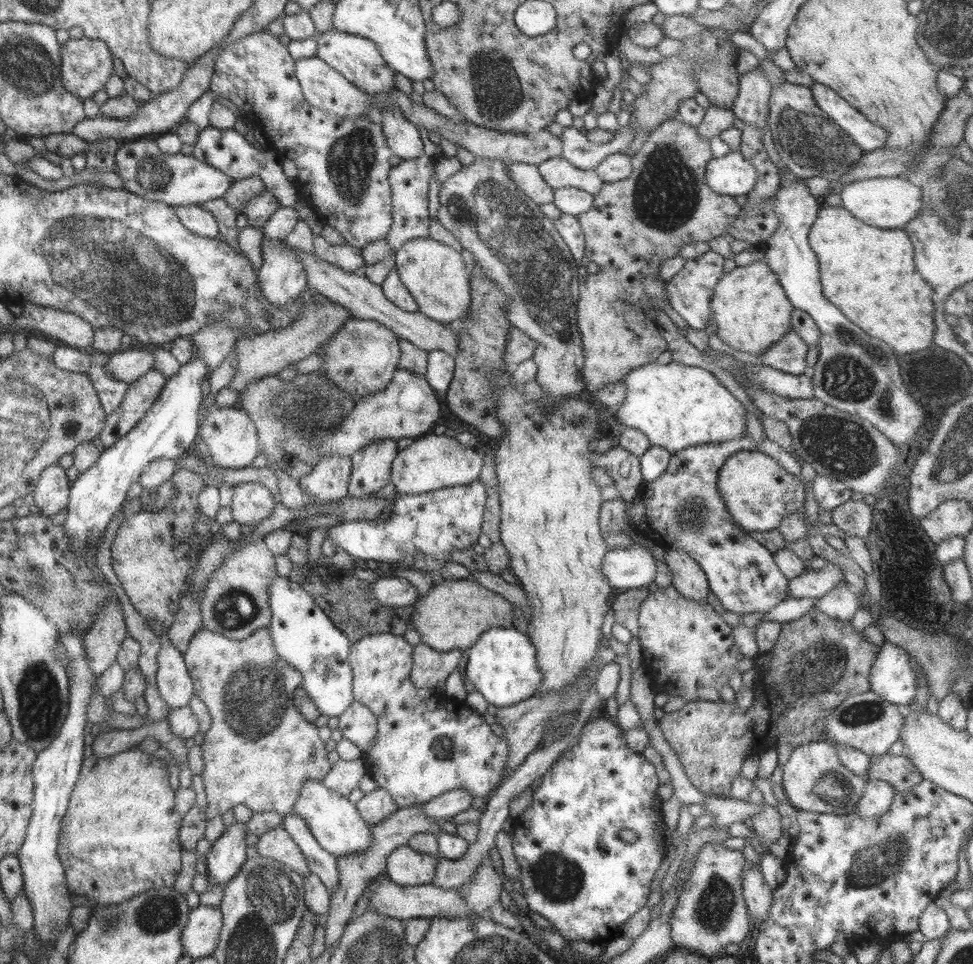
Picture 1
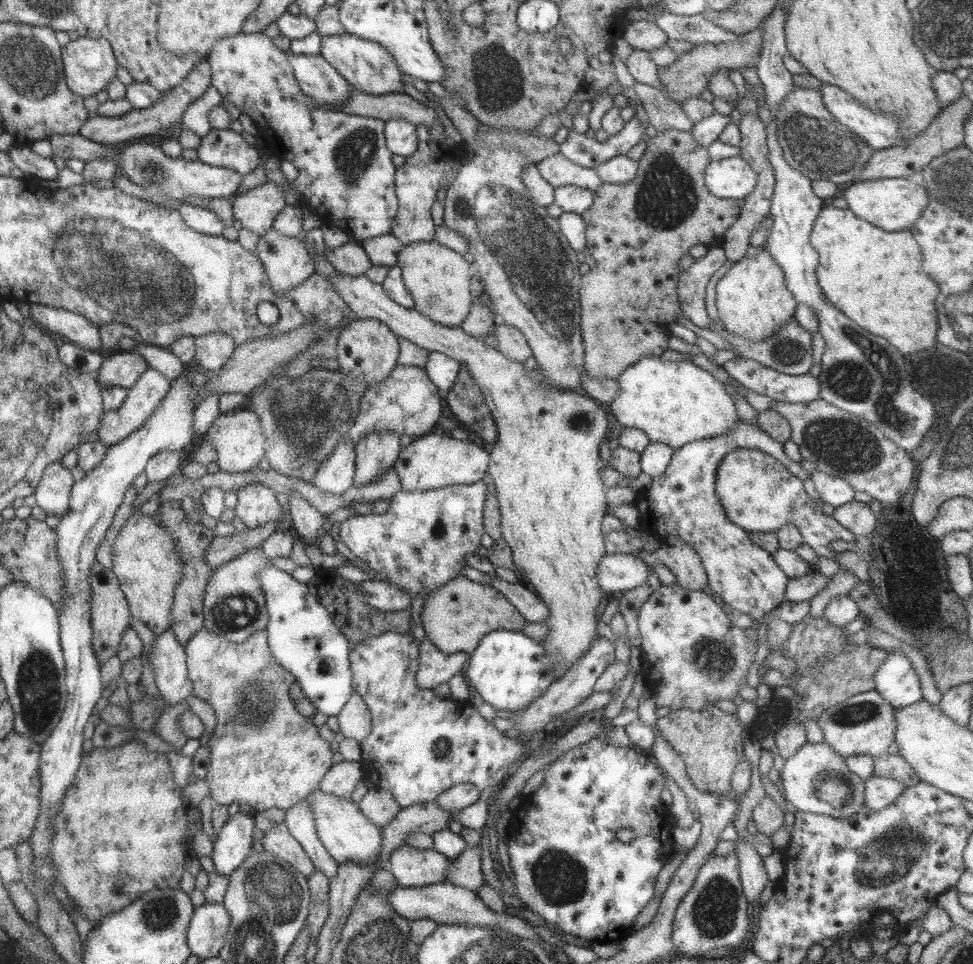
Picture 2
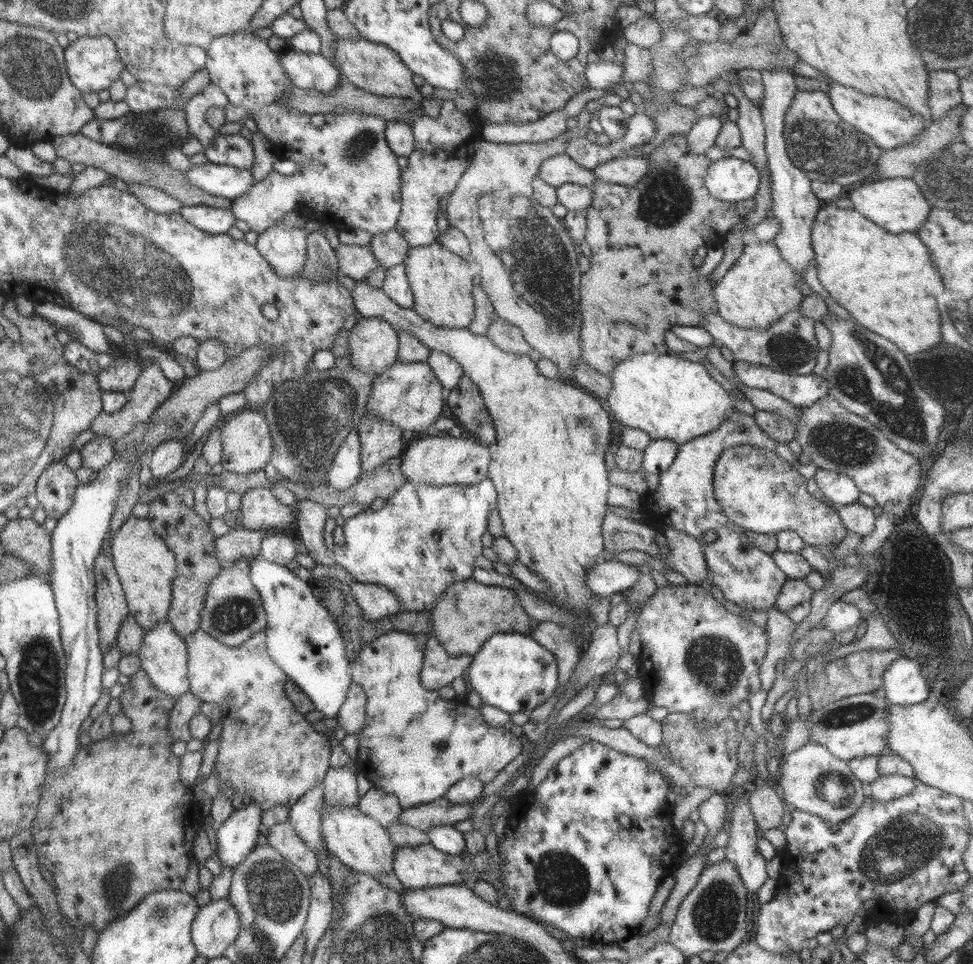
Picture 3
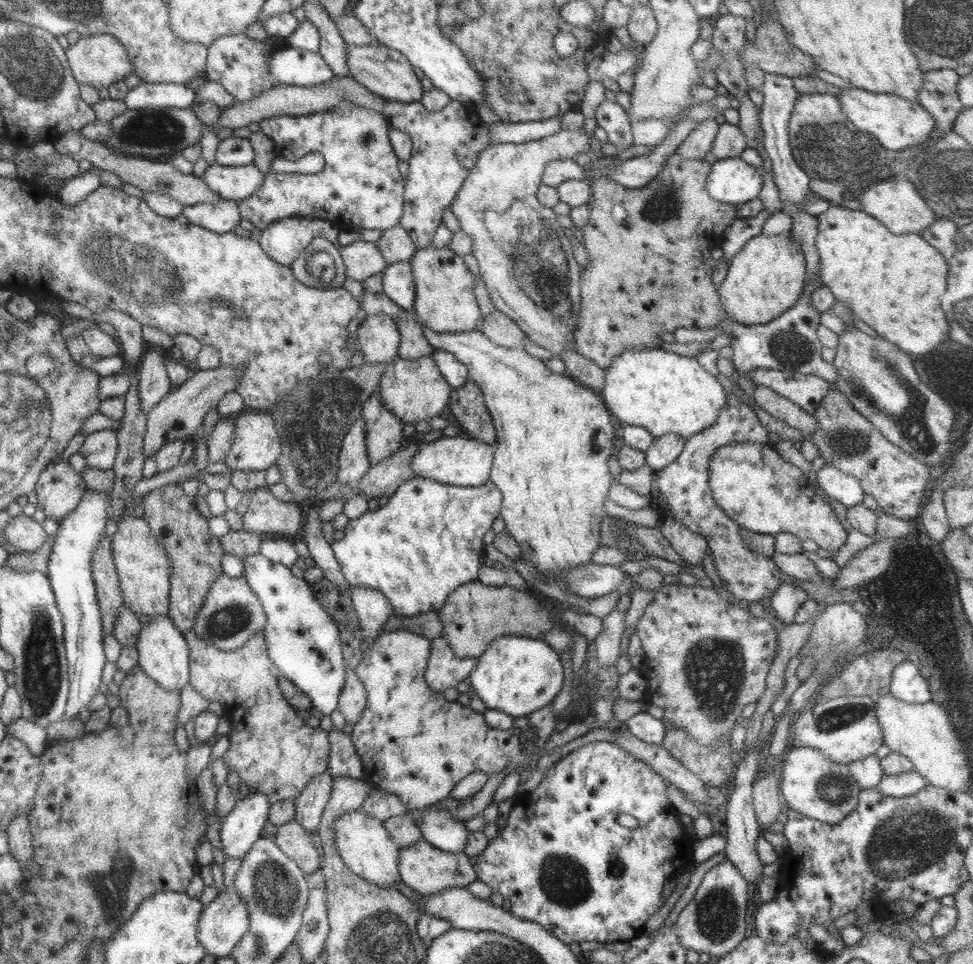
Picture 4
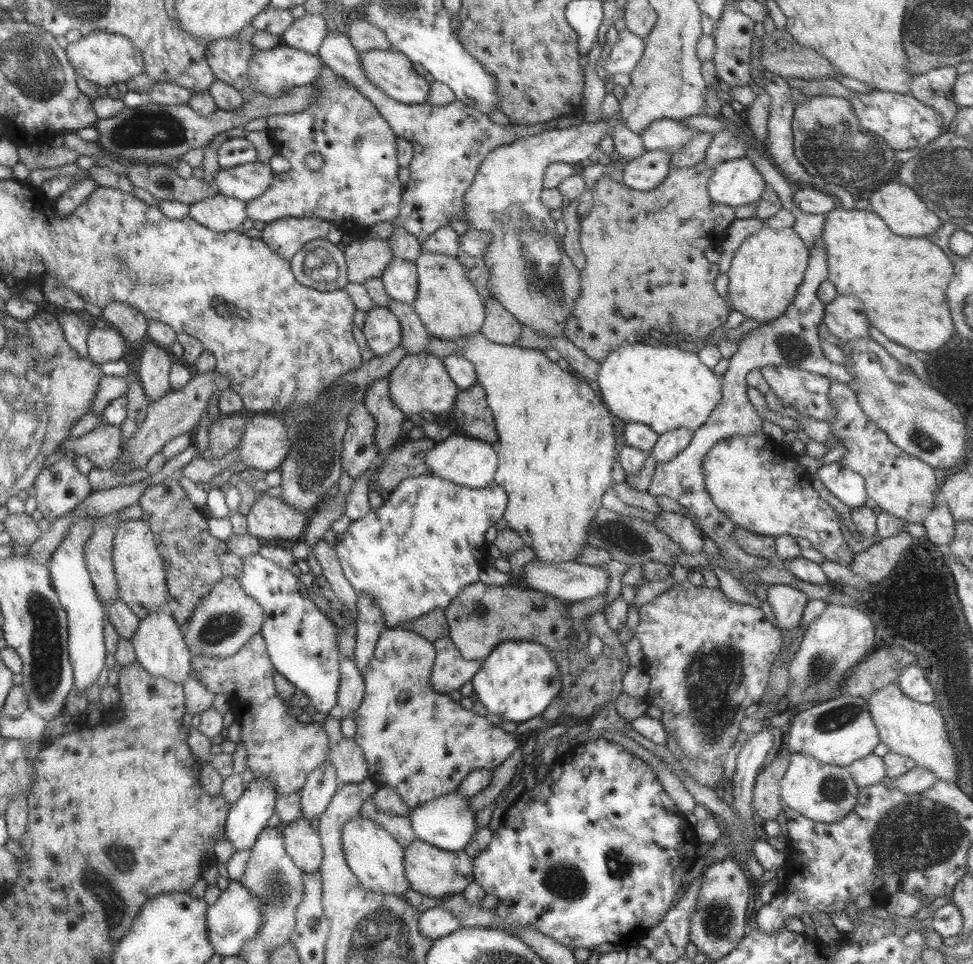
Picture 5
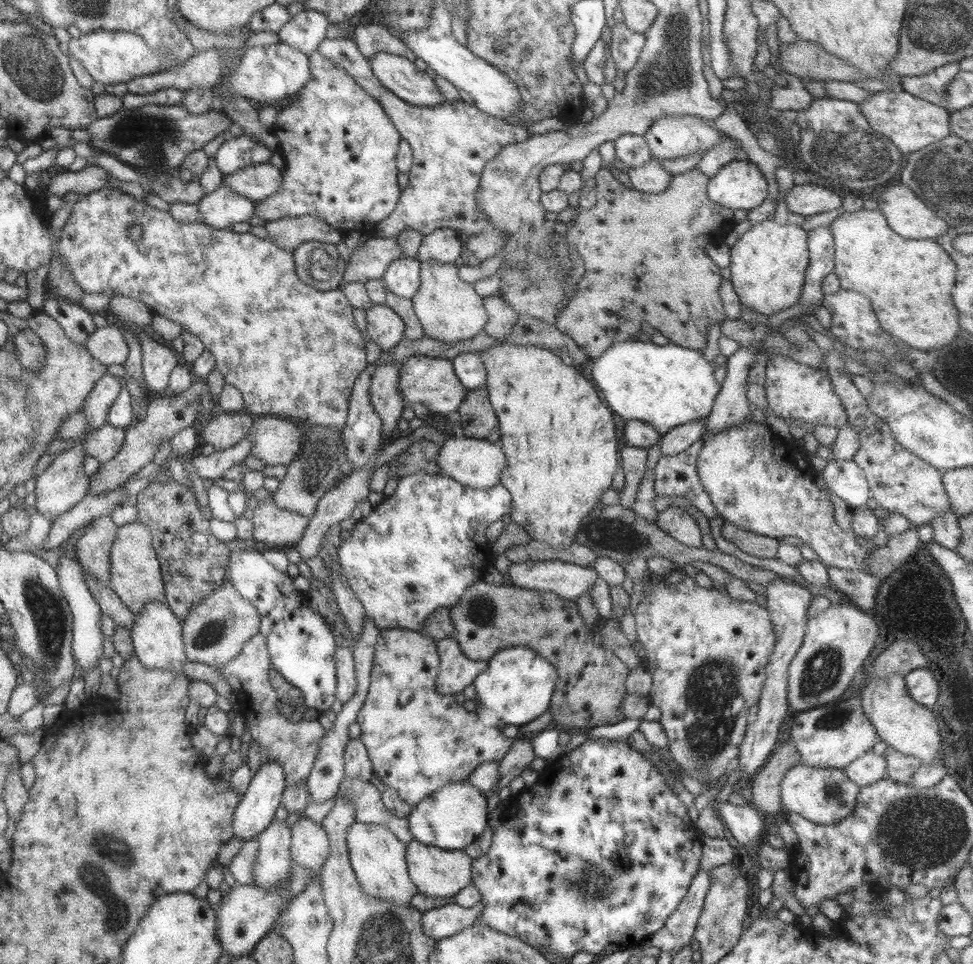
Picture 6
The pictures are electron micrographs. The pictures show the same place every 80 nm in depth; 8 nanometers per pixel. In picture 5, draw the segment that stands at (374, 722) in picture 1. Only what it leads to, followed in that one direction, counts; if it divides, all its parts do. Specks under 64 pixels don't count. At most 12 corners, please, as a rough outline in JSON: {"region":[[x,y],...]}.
{"region":[[341,655],[338,704],[354,714],[366,685],[355,661]]}

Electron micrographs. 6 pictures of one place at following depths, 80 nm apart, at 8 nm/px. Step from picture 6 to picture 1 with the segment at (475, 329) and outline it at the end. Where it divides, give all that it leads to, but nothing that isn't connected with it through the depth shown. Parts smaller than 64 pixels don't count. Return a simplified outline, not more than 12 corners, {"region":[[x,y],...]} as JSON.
{"region":[[428,236],[394,255],[421,314],[468,316],[473,268]]}

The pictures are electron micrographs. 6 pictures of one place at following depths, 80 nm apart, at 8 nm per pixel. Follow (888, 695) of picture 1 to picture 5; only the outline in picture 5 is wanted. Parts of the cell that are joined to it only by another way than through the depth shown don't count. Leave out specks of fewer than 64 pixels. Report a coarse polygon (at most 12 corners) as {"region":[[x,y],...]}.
{"region":[[915,664],[902,670],[900,692],[930,705],[936,698],[924,669]]}

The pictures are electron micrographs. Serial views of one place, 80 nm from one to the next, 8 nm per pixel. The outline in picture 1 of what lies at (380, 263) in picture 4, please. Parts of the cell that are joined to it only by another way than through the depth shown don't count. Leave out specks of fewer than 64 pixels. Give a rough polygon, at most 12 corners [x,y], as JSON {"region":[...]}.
{"region":[[313,235],[314,254],[351,273],[366,264],[361,249]]}

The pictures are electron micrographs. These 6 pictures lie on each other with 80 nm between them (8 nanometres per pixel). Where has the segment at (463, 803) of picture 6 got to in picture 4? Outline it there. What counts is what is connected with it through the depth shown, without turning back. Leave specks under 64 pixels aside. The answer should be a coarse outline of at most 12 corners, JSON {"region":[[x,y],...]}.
{"region":[[427,808],[416,822],[425,842],[463,853],[465,821]]}

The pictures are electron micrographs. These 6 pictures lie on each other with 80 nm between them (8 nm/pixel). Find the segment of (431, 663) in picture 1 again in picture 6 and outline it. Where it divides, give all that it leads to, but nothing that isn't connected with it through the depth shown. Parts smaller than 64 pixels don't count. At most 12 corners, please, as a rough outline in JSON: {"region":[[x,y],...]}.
{"region":[[453,636],[435,643],[435,689],[462,692],[488,666],[468,658]]}

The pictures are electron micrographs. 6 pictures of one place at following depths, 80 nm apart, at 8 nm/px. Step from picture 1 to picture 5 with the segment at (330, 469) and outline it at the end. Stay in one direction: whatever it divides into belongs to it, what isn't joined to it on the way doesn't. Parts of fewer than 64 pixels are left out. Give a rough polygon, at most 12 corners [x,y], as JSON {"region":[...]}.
{"region":[[363,402],[346,420],[341,470],[356,479],[378,458]]}

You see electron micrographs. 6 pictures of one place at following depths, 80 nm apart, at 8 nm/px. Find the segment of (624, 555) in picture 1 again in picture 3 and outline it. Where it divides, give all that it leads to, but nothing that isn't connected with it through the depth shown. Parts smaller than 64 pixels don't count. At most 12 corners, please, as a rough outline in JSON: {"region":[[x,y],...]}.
{"region":[[599,560],[586,571],[597,596],[626,592],[644,570],[619,560]]}

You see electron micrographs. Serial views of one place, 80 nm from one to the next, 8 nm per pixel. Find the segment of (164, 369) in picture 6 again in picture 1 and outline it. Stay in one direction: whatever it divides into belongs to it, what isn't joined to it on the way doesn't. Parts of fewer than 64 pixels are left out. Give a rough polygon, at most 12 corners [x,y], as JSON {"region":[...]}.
{"region":[[149,371],[107,415],[105,448],[123,438],[156,402],[167,376]]}

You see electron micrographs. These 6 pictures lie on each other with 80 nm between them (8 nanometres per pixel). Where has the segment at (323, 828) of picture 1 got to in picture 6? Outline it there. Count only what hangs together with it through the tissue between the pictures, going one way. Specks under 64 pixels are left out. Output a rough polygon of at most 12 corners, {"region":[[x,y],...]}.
{"region":[[358,821],[346,841],[372,897],[412,906],[407,846],[383,825]]}

